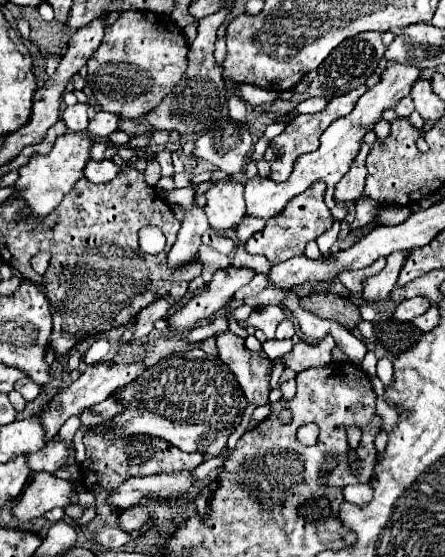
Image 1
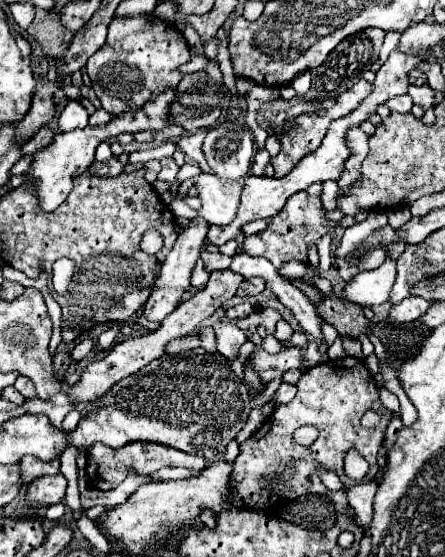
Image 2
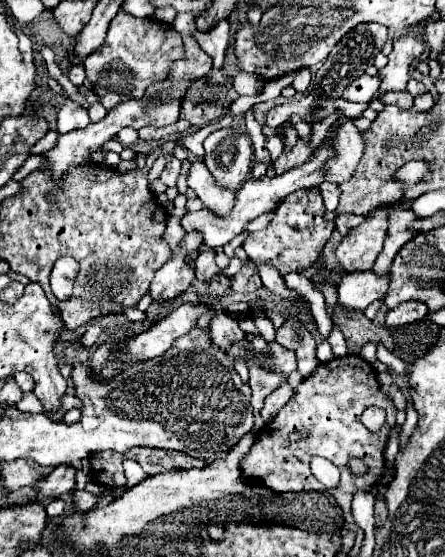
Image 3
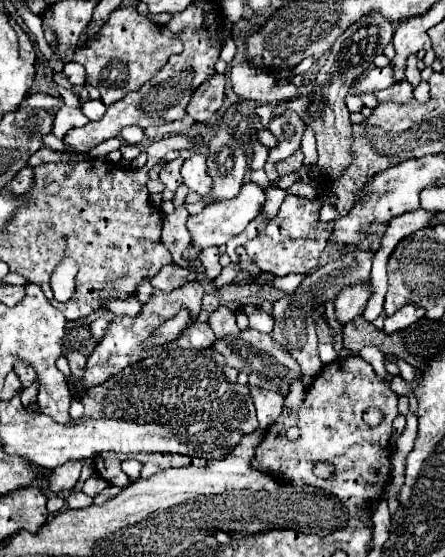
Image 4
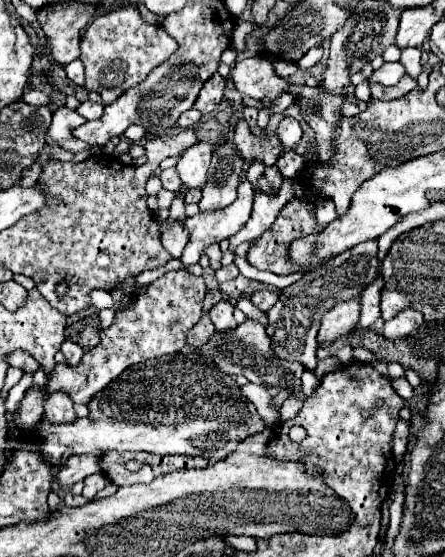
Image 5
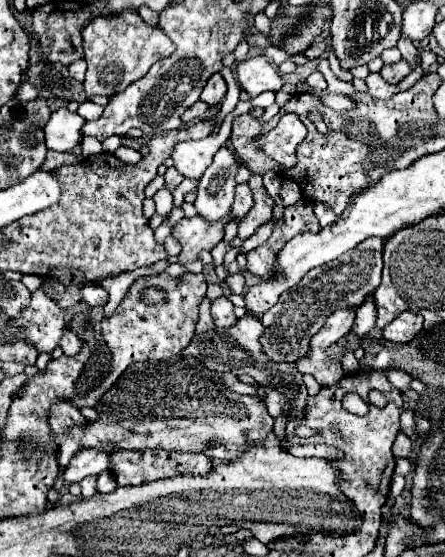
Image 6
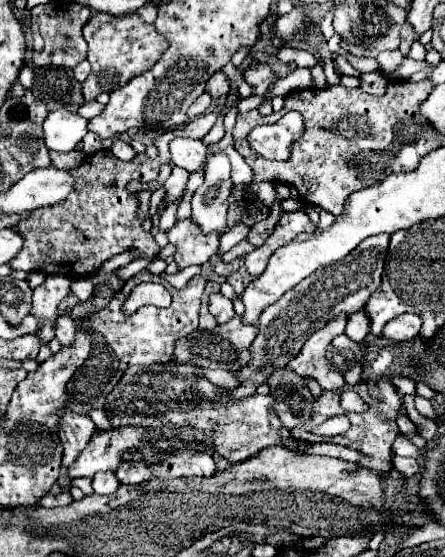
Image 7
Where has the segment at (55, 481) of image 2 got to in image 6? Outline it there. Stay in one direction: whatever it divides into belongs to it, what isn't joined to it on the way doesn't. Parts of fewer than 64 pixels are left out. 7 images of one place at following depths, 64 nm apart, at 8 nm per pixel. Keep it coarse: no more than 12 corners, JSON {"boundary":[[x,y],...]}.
{"boundary":[[80,450],[64,468],[64,480],[74,484],[110,466],[110,450]]}

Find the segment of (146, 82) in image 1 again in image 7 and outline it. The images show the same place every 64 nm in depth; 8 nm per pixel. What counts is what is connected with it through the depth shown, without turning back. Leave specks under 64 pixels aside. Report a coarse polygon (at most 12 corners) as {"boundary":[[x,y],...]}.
{"boundary":[[96,12],[84,26],[92,72],[100,82],[128,80],[160,60],[168,42],[138,14]]}

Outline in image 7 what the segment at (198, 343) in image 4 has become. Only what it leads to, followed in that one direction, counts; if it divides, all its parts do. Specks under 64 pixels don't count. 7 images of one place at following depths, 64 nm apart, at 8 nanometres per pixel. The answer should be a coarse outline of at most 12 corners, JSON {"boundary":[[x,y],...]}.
{"boundary":[[208,296],[200,306],[200,330],[216,328],[214,316],[208,312]]}

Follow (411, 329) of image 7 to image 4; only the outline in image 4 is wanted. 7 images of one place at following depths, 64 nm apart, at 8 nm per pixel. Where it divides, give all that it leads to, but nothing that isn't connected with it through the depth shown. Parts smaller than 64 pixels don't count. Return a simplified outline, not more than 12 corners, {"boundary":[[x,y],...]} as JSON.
{"boundary":[[402,306],[384,320],[384,332],[398,332],[418,322],[424,308]]}

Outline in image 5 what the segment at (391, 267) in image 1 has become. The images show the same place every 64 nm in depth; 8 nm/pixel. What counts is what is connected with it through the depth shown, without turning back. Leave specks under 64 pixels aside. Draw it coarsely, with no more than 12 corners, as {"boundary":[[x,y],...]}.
{"boundary":[[360,296],[340,300],[324,314],[318,342],[350,334],[358,324]]}

